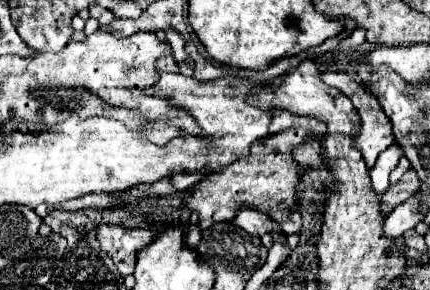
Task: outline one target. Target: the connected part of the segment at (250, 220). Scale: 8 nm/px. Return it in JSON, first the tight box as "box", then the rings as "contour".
{"box":[232,208,278,236],"contour":[[[242,208],[236,212],[236,216],[232,218],[232,222],[236,226],[240,226],[242,230],[248,230],[252,236],[262,236],[266,232],[274,232],[278,228],[278,222],[270,220],[270,216],[264,216],[252,208]]]}

